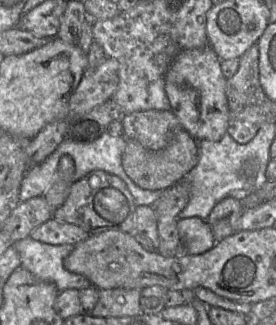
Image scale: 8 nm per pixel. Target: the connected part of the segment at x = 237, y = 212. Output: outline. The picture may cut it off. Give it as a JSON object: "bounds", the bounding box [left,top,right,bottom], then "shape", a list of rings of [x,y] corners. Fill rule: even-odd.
{"bounds":[207,196,244,242],"shape":[[[227,196],[211,210],[207,222],[212,228],[216,242],[240,231],[240,220],[244,206],[237,196]]]}

